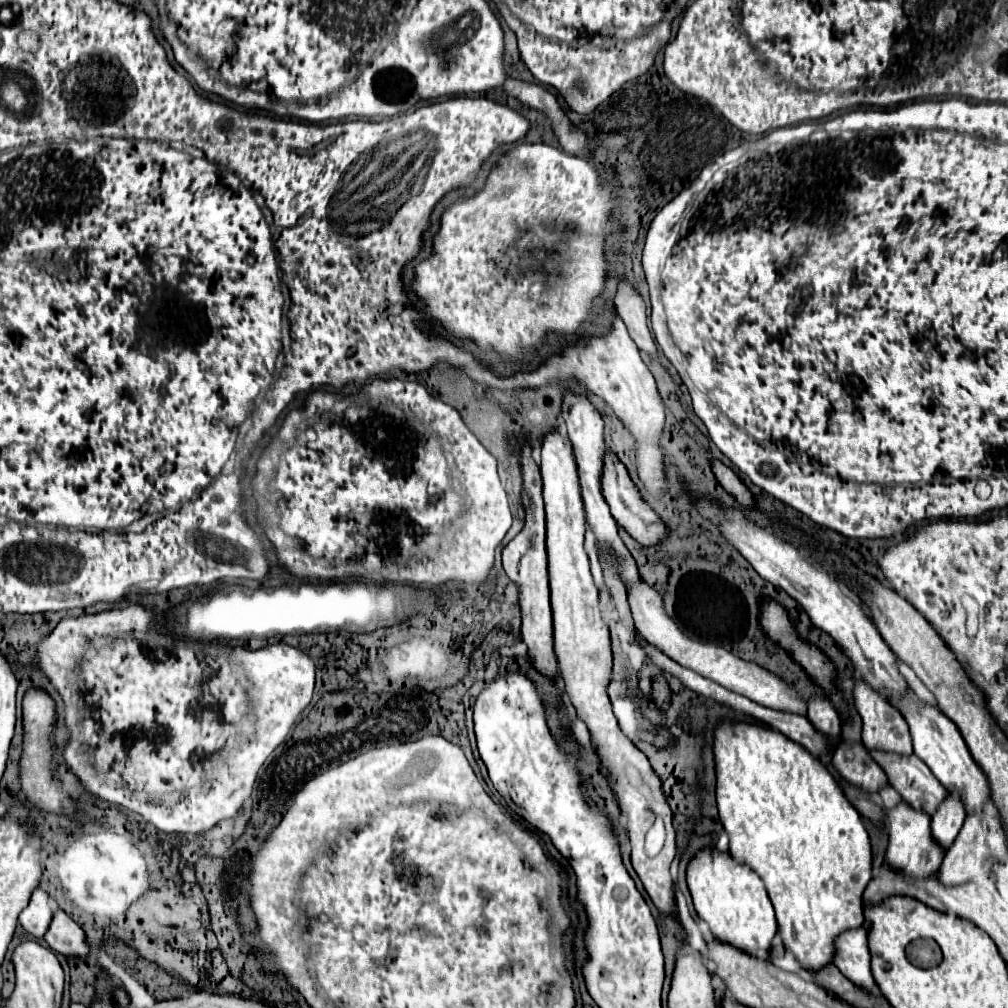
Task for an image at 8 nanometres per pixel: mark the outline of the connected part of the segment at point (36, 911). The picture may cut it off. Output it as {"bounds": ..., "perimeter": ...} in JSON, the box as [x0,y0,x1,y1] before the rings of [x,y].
{"bounds":[19,888,53,938],"perimeter":[[[37,888],[27,904],[27,908],[19,914],[19,924],[35,938],[43,938],[53,918],[53,908],[49,904],[49,896],[45,890]]]}

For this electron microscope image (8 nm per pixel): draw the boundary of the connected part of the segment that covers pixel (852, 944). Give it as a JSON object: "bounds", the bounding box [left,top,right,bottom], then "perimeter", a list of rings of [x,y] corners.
{"bounds":[833,926,877,992],"perimeter":[[[863,926],[847,930],[835,938],[835,956],[833,964],[847,976],[851,982],[861,986],[867,992],[875,992],[877,984],[871,976],[871,956],[867,948],[867,932]]]}

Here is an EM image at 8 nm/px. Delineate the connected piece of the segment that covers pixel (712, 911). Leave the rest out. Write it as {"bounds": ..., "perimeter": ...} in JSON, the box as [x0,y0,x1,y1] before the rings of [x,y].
{"bounds":[687,846,777,960],"perimeter":[[[705,846],[687,864],[687,886],[697,914],[709,924],[715,938],[763,960],[769,956],[771,940],[777,932],[777,920],[763,880],[749,870],[749,866],[737,862],[727,852]]]}

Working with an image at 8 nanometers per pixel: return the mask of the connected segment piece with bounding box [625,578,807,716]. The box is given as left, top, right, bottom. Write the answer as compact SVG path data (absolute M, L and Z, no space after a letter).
M639 578L639 584L625 584L625 588L627 588L627 602L631 606L637 632L649 644L655 644L655 648L665 652L665 656L671 656L671 660L675 660L677 664L683 664L685 668L691 668L693 672L699 672L701 676L707 676L723 684L723 688L727 690L739 692L741 696L749 696L749 700L757 704L775 708L779 712L791 712L791 714L801 714L801 716L807 714L807 702L801 696L795 696L797 690L785 680L779 680L773 672L767 672L765 668L759 668L757 664L741 660L733 656L731 652L727 652L725 648L719 648L715 644L699 644L683 636L683 632L679 632L679 626L667 616L663 608L663 596L653 586L649 586L643 578Z

